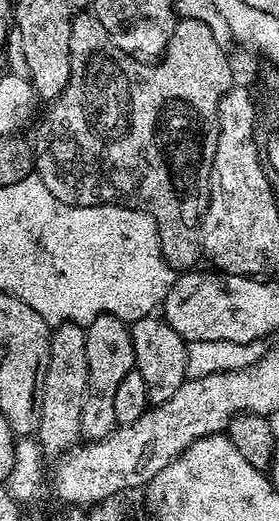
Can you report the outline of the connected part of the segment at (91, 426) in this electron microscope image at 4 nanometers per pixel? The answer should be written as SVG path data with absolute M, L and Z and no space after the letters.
M112 314L98 316L86 327L86 364L88 365L88 387L86 400L82 404L82 435L89 442L98 442L110 436L116 429L114 420L114 392L118 384L134 369L134 344L129 323Z

